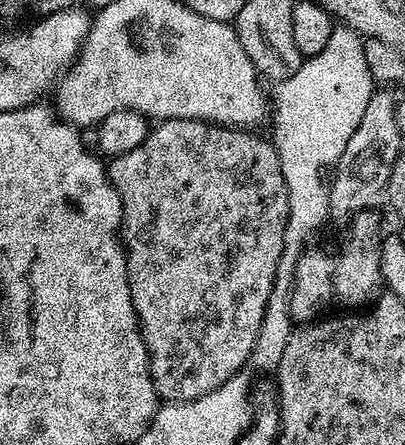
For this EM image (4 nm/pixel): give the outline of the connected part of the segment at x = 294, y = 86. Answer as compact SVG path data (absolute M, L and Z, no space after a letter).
M337 25L330 32L326 48L322 48L318 56L304 59L294 76L275 83L271 89L270 141L282 164L282 180L286 180L288 219L286 232L282 236L274 288L270 292L268 307L262 316L262 328L250 359L251 369L268 372L275 371L282 360L286 340L290 340L294 329L288 301L292 295L298 260L311 243L308 241L319 232L320 225L329 221L326 175L339 162L342 152L346 152L350 136L358 132L358 124L362 124L366 104L370 104L370 96L374 92L370 68L366 68L364 39L350 27Z

